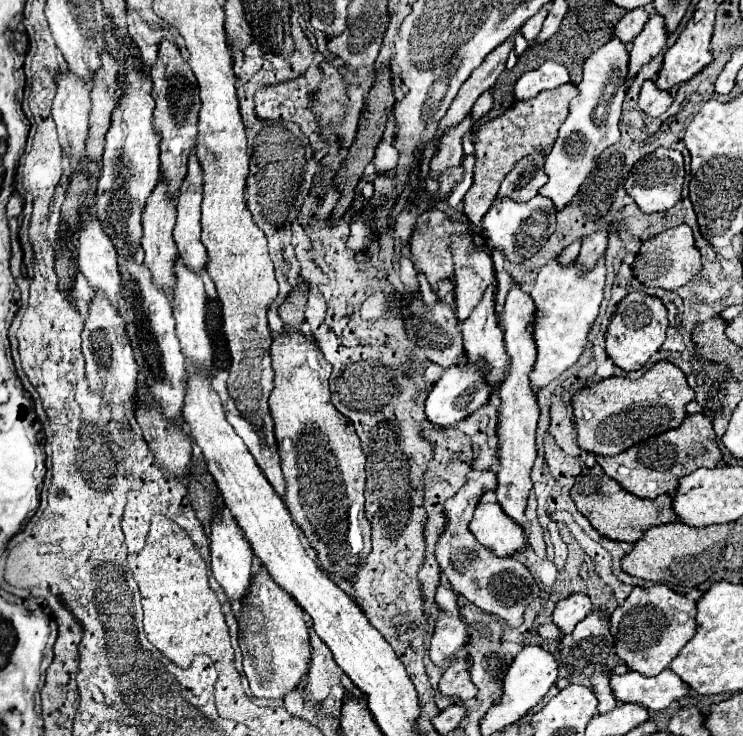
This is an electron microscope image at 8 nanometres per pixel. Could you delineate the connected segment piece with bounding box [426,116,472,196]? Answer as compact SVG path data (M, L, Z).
M470 116L460 122L458 126L450 128L438 142L438 150L434 154L434 158L430 160L430 172L426 178L426 188L430 196L436 196L436 176L440 176L440 172L446 172L448 168L458 168L462 164L464 152L462 152L462 136L472 128Z

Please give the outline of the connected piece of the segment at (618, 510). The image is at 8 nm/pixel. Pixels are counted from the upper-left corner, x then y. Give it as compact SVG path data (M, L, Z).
M596 464L594 468L586 468L578 478L576 484L572 486L572 500L576 502L576 508L590 520L590 524L606 538L610 540L620 540L620 542L638 542L642 534L660 524L676 522L680 520L678 514L672 508L672 496L662 494L654 500L644 500L636 498L630 492L622 490L620 484L604 474L604 470Z

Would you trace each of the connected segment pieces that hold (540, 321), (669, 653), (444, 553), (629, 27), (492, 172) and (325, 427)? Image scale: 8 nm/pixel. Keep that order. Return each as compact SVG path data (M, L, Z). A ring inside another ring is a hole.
M558 256L548 260L548 264L540 268L536 286L530 292L536 304L534 340L538 348L538 358L530 374L534 390L540 390L542 386L556 380L562 372L570 370L584 354L588 334L598 316L600 302L604 298L604 278L606 278L604 256L600 256L600 262L596 262L594 268L584 268L576 260L570 264L562 264Z
M664 586L634 588L632 594L612 612L612 636L616 638L614 650L628 664L630 670L644 676L656 676L666 670L672 658L692 640L696 632L696 602L672 592ZM658 612L662 614L662 626L658 630Z
M484 470L478 478L468 480L456 496L452 496L444 504L444 512L448 516L448 526L438 540L436 546L436 560L442 568L442 574L452 584L454 592L462 594L468 602L476 604L478 608L500 616L508 622L510 628L522 624L522 614L528 604L532 604L540 596L540 586L534 582L530 570L514 560L514 558L498 558L488 548L476 544L468 524L472 520L472 512L480 502L482 494L488 490L496 490L496 474L492 470Z
M634 8L634 10L628 10L626 16L616 24L614 28L614 36L620 36L620 40L626 44L626 42L632 42L640 30L644 28L644 24L648 22L648 12L644 8Z
M570 82L562 84L554 90L544 90L536 98L532 98L528 102L520 102L520 104L512 106L512 110L506 110L502 116L488 120L474 134L474 140L476 140L474 184L470 186L468 194L464 196L464 212L478 228L480 228L480 220L488 212L492 200L496 198L504 176L514 168L516 160L528 156L534 148L546 150L554 144L554 140L558 136L558 128L568 116L568 104L576 94L578 94L578 90Z
M292 330L272 342L274 390L270 412L286 480L284 502L312 548L318 552L320 568L328 576L352 580L358 572L356 560L370 552L370 522L364 514L366 456L354 424L340 416L330 402L328 378L332 366L314 346L310 336Z

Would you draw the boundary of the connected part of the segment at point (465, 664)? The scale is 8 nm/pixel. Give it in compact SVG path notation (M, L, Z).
M460 658L456 660L440 678L440 692L444 696L458 696L460 700L470 700L476 696L478 688L470 680L470 660Z

